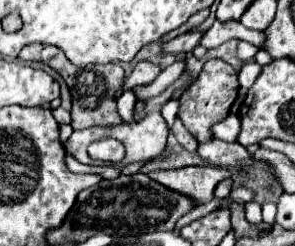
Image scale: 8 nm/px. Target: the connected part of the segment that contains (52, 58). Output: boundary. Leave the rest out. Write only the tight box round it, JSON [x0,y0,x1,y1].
[18,43,124,129]

